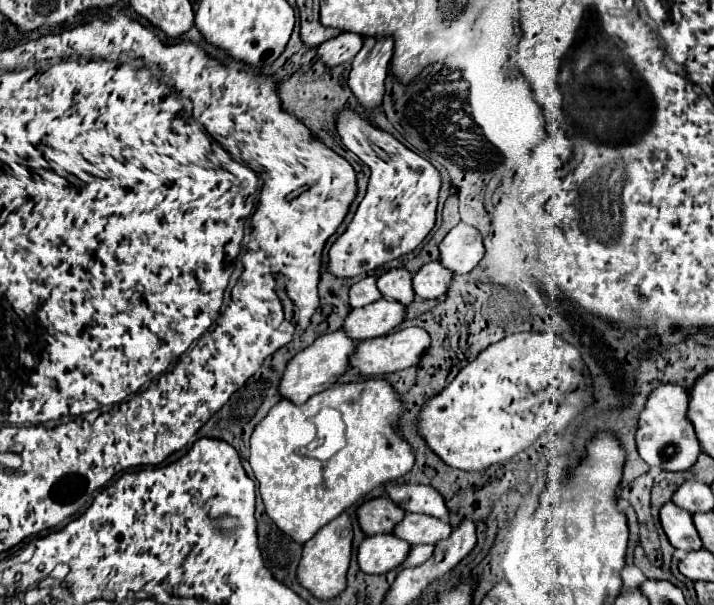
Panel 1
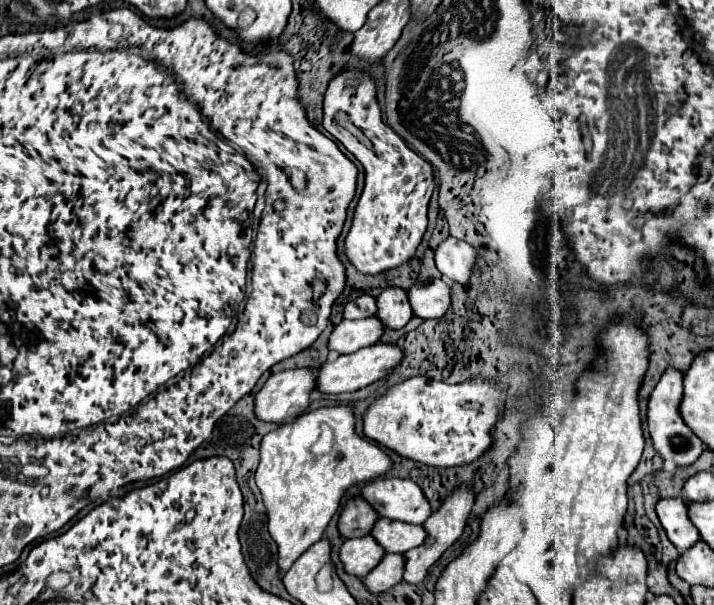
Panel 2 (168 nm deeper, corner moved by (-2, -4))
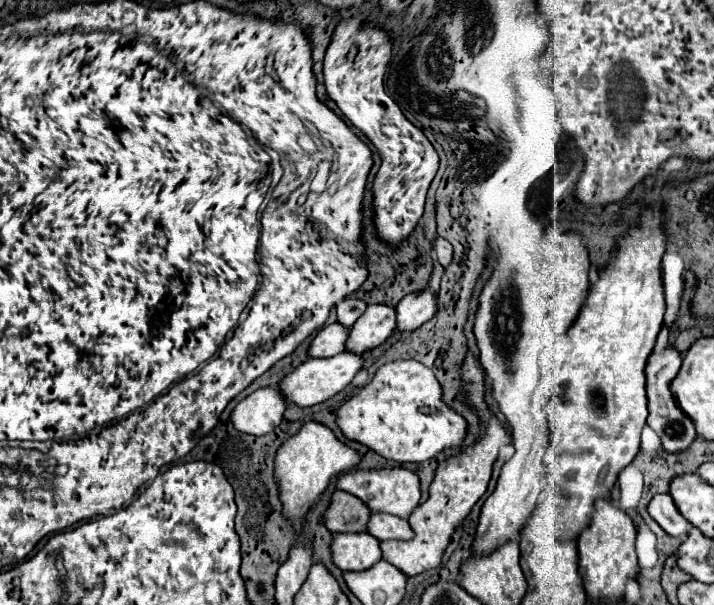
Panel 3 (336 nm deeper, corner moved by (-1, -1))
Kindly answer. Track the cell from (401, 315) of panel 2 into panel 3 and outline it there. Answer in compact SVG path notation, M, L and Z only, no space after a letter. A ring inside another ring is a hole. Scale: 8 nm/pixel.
M380 303L368 305L366 313L352 325L346 343L348 351L364 353L376 345L382 345L396 329L396 307Z

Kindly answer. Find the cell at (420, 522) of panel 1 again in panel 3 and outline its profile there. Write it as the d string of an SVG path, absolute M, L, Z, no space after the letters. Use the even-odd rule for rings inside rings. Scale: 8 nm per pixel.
M374 513L368 521L368 533L374 535L378 541L388 541L388 539L398 539L398 541L408 541L414 537L412 527L406 523L406 519L386 515L386 513Z

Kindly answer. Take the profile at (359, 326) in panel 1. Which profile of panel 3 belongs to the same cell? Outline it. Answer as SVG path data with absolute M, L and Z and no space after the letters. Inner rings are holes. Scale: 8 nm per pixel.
M332 323L332 325L318 331L308 353L312 357L334 357L334 355L346 351L348 335L350 335L350 329L346 325Z

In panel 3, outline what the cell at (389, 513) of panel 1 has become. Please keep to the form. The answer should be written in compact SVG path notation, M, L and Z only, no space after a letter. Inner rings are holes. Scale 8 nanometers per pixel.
M334 491L332 503L324 515L324 525L332 533L362 533L366 531L370 509L346 491Z

